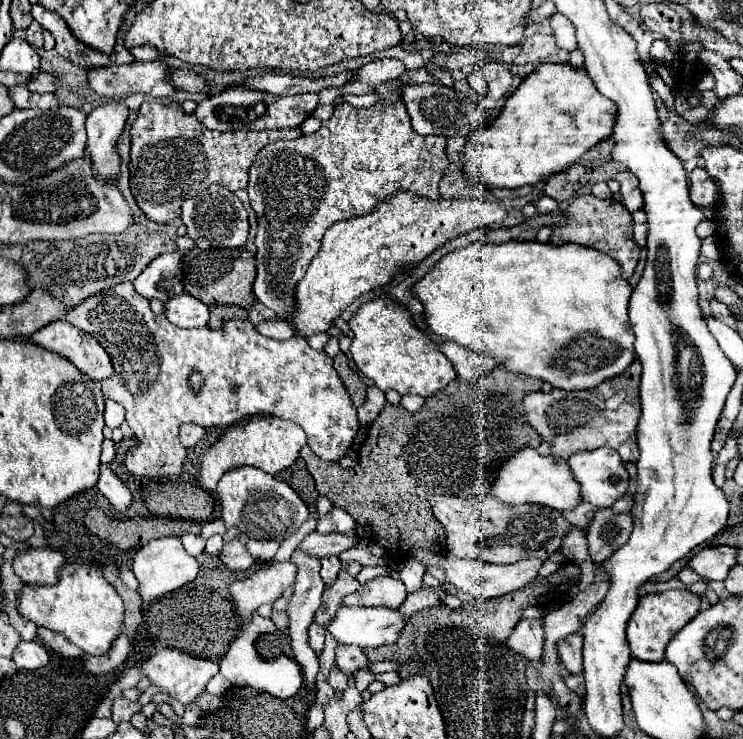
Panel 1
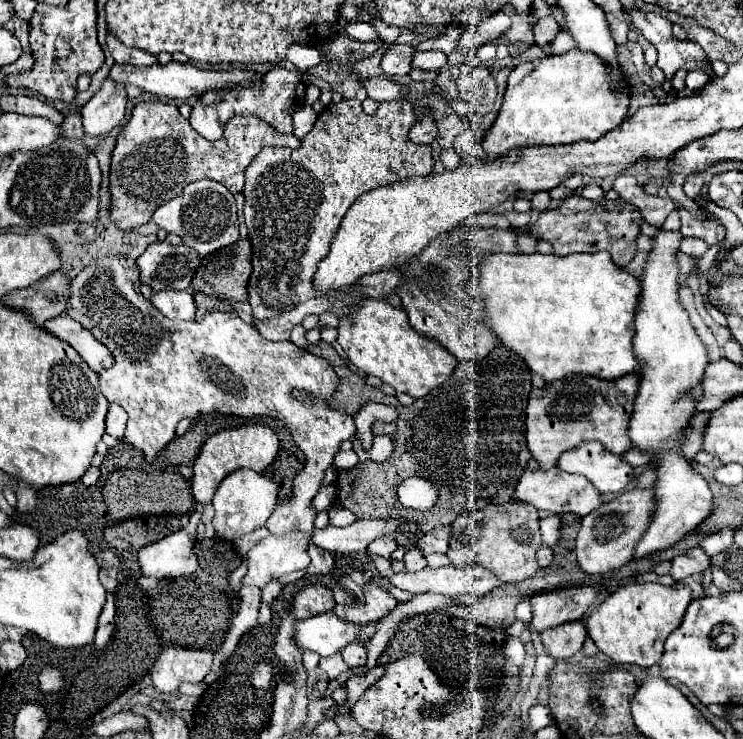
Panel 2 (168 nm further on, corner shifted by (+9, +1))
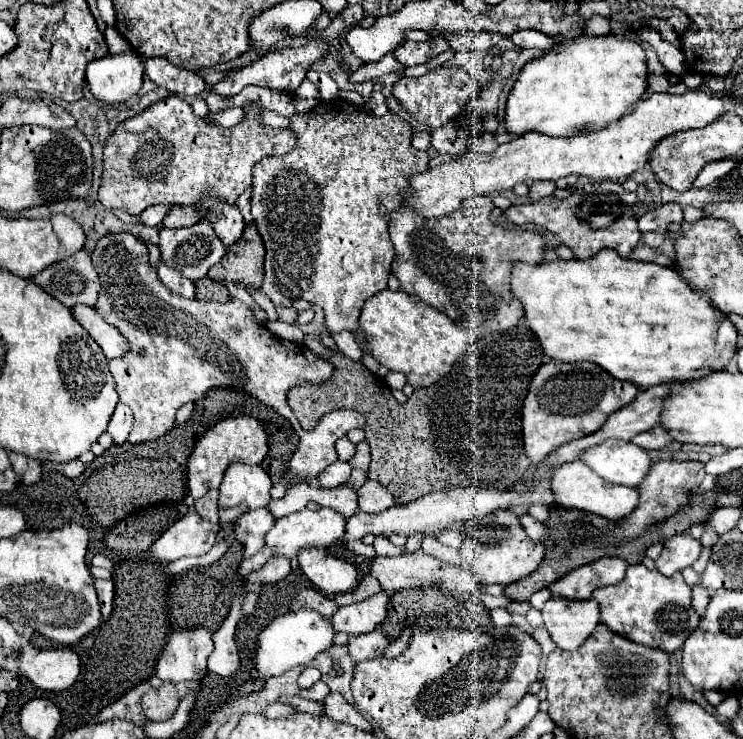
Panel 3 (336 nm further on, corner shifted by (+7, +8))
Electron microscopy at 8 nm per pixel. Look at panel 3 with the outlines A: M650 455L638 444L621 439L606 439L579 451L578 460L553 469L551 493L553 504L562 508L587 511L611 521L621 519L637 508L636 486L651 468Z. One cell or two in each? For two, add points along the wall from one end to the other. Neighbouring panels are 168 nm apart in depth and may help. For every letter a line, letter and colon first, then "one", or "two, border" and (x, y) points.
A: two, border (578, 460), (589, 466), (604, 480), (635, 487)

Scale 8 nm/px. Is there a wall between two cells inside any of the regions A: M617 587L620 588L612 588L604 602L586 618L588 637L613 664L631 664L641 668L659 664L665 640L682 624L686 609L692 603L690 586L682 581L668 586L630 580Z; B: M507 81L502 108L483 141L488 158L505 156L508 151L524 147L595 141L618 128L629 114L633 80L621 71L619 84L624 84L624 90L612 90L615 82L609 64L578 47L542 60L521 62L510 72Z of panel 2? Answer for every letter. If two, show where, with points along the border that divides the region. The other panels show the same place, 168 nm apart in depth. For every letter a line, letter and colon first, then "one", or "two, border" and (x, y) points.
A: one
B: one

